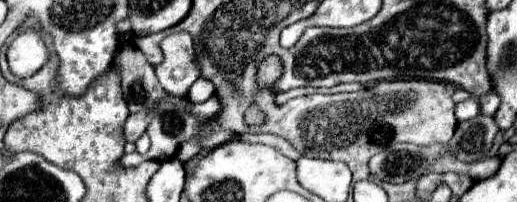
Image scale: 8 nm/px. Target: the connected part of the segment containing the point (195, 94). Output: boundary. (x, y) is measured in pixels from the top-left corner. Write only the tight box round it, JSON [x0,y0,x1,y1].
[188,77,215,103]

